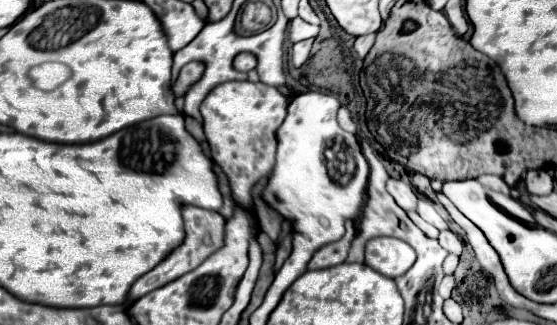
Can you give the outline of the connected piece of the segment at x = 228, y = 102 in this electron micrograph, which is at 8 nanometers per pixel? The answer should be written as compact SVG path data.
M250 81L223 82L223 84L215 86L201 104L201 114L205 118L203 128L205 128L205 136L207 136L211 152L213 152L213 160L217 164L221 164L223 172L229 176L231 190L235 190L235 198L243 206L249 206L253 202L251 200L251 188L255 186L255 182L259 182L263 176L269 176L269 172L275 166L277 128L285 120L287 104L289 104L289 100L281 92L277 92L277 88L267 86L262 82L253 83Z

